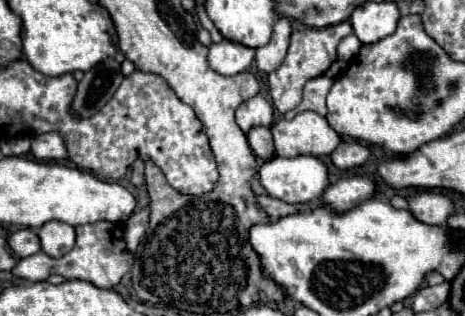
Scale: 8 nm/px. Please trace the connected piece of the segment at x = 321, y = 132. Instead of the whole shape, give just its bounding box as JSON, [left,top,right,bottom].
[271,112,341,158]

